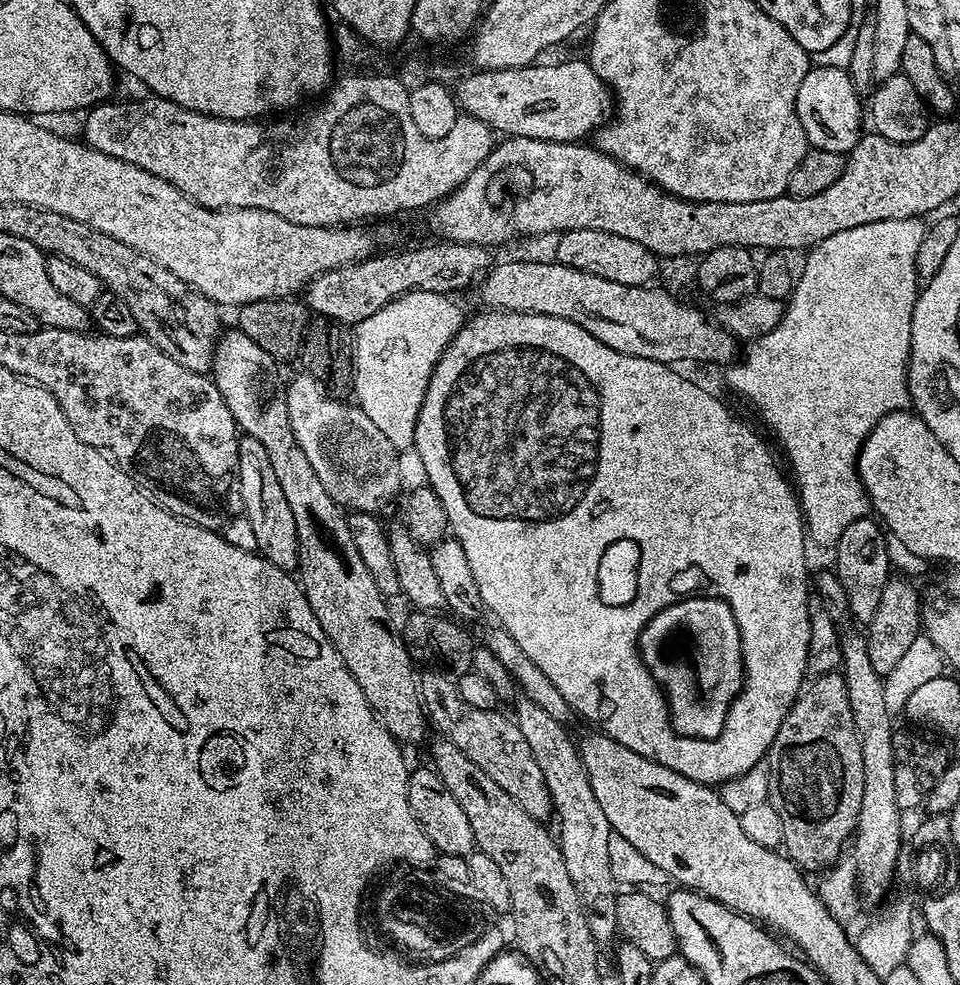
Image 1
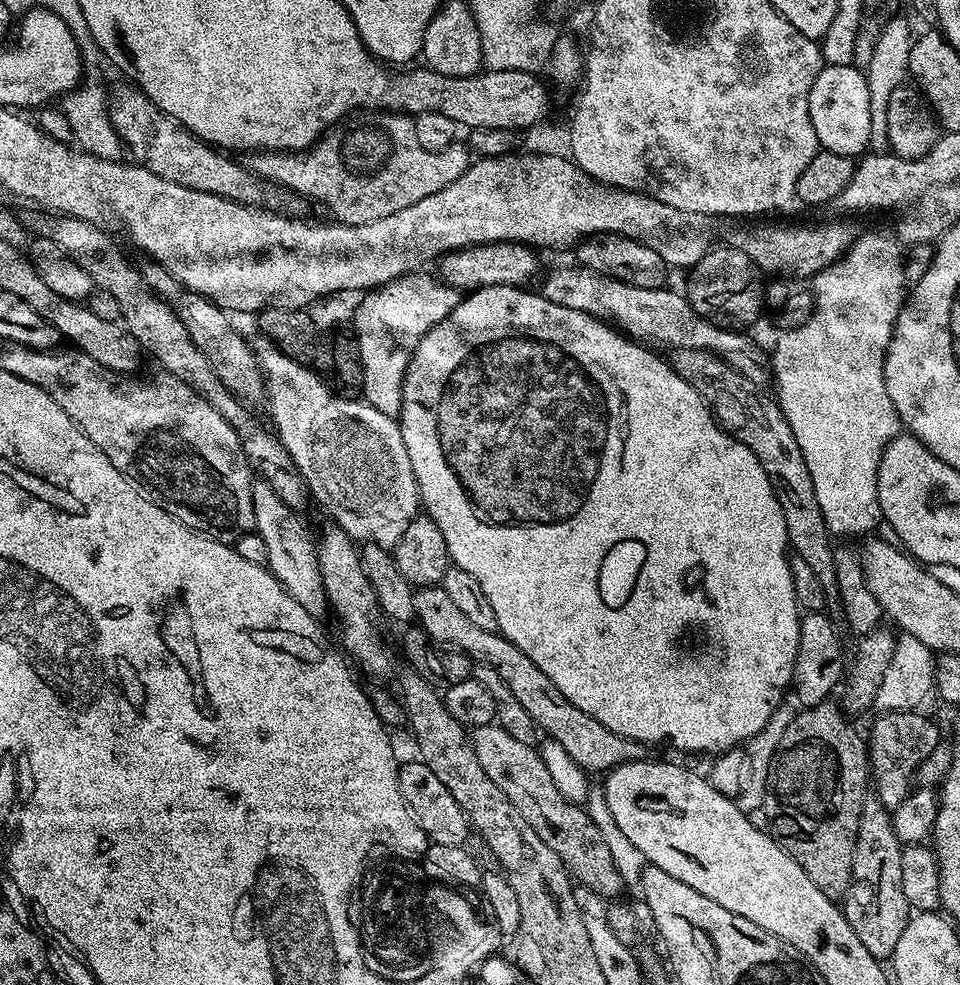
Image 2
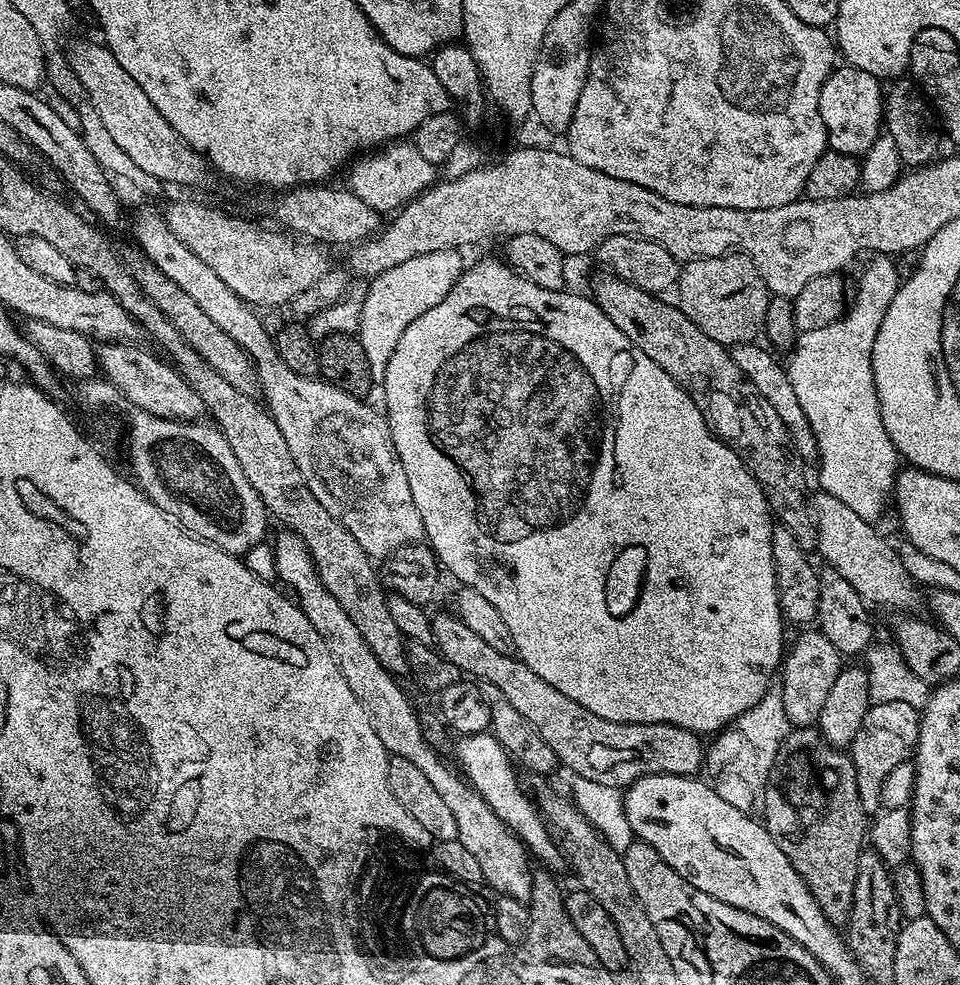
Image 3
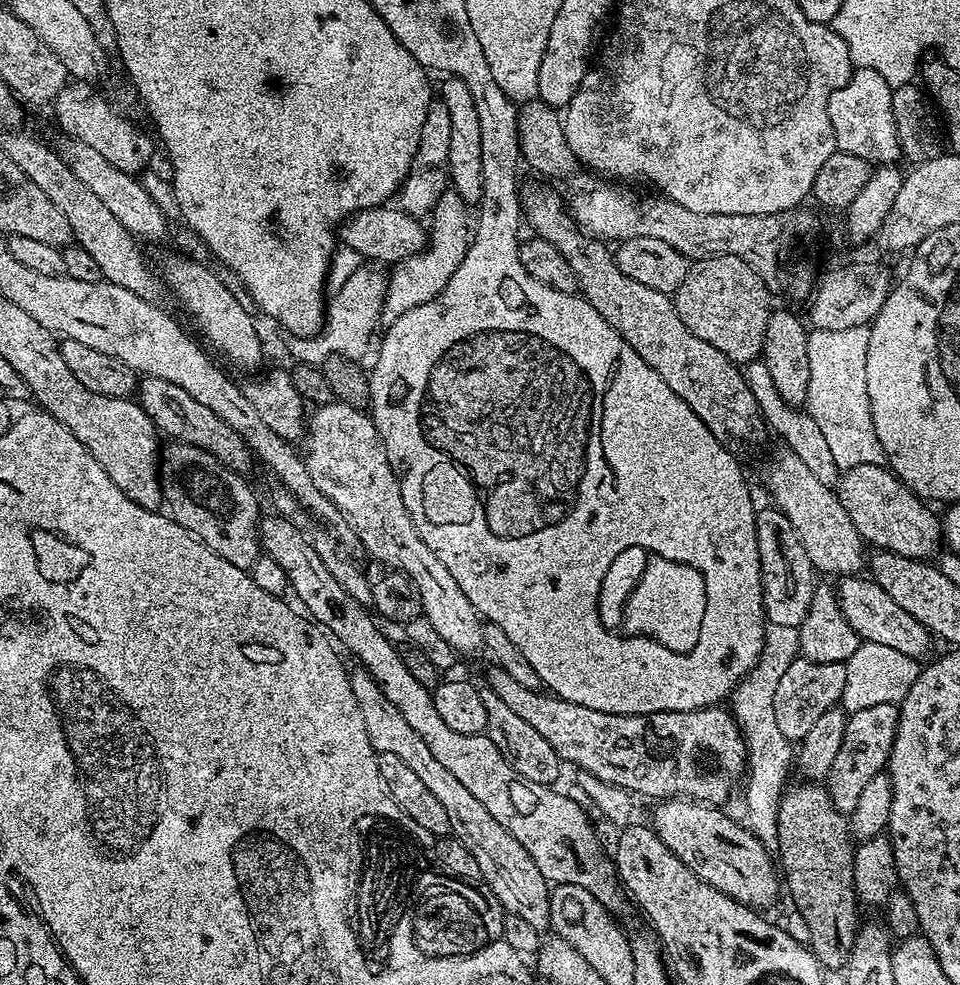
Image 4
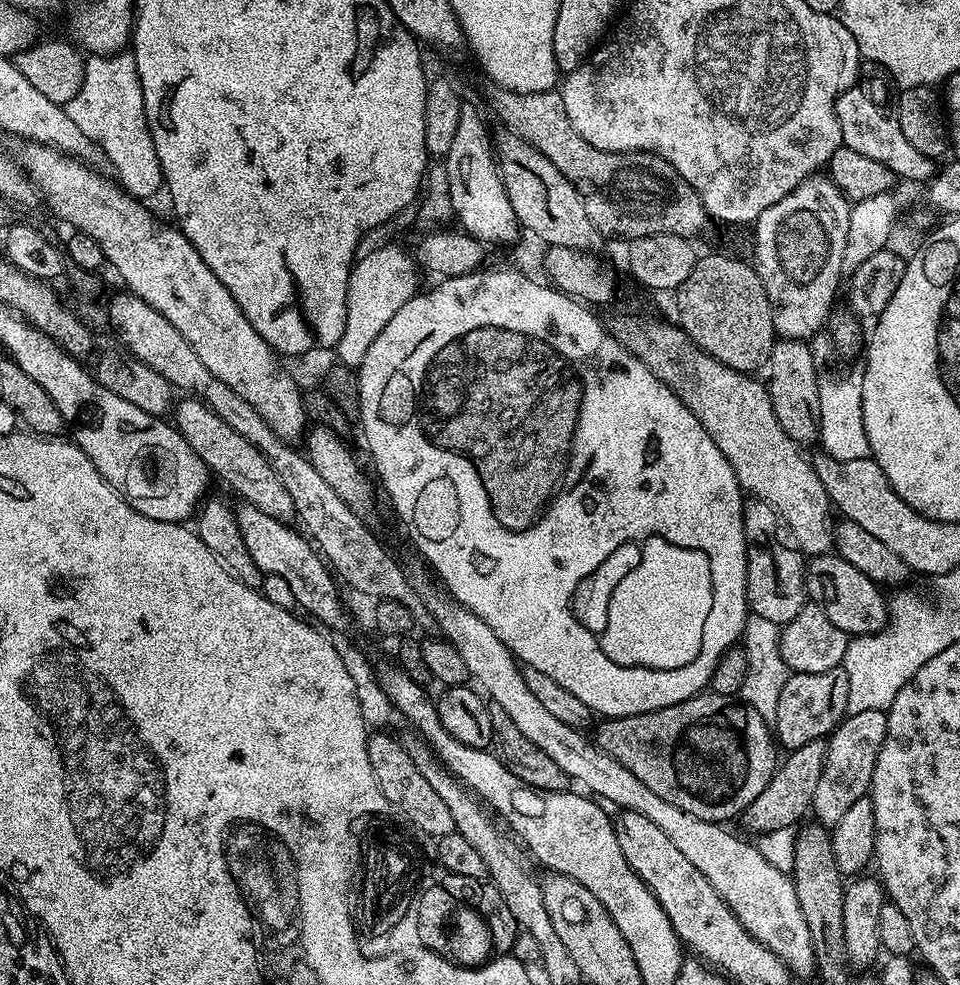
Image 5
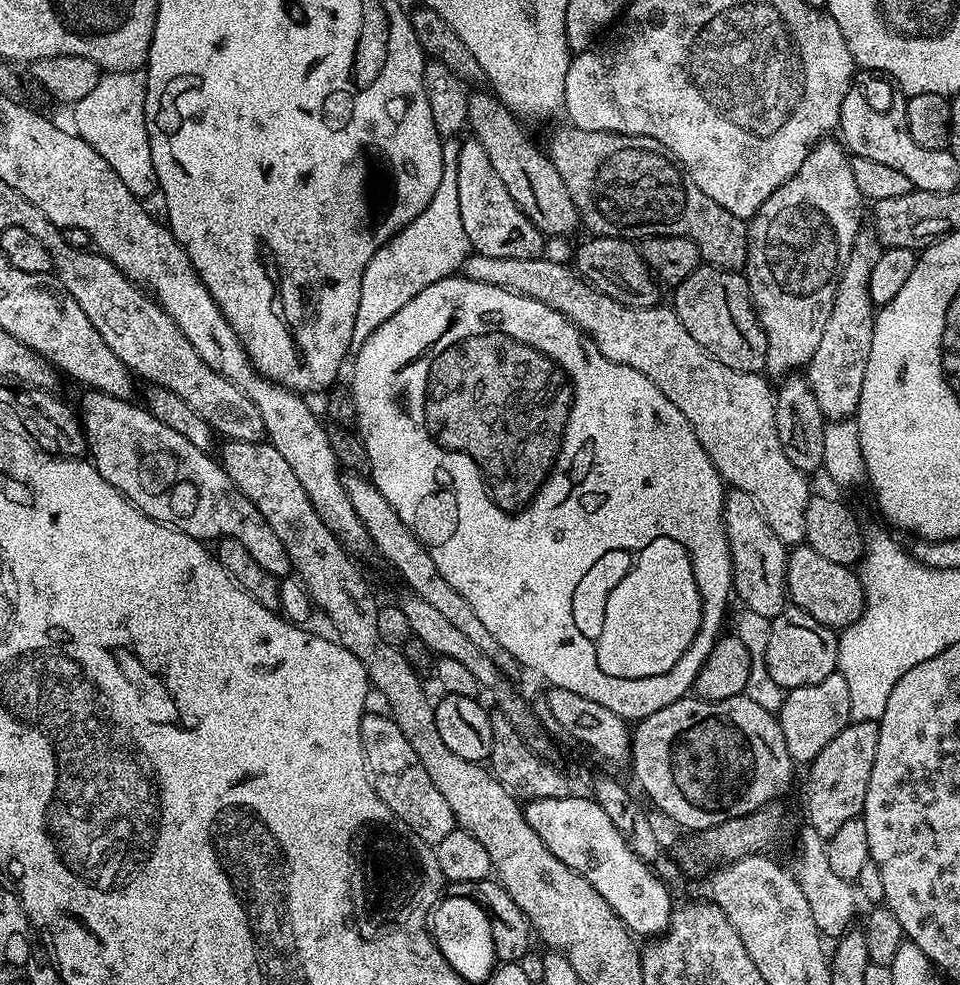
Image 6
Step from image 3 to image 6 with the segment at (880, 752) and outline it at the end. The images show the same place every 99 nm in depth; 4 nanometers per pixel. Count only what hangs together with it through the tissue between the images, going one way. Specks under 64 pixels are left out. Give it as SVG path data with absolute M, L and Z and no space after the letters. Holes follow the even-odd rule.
M857 720L849 723L847 728L807 765L808 772L808 797L804 804L808 807L808 818L806 824L818 830L818 834L827 838L833 836L846 822L857 819L863 813L866 802L866 790L870 786L870 770L874 770L874 754L878 750L879 723L875 720Z

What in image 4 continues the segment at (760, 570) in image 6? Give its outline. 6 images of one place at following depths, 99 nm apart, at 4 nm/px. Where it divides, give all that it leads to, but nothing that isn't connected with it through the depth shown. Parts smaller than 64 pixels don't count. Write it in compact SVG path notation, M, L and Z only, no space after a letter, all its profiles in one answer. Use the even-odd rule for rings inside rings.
M775 506L761 507L756 513L756 532L762 570L764 618L768 624L799 628L806 618L816 585L816 571L805 546L790 526L789 519Z

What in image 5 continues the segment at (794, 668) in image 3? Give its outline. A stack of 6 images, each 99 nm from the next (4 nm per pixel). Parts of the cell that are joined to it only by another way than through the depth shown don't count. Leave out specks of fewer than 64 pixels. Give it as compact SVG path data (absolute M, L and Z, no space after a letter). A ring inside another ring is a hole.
M842 666L826 670L822 674L792 672L782 688L782 694L779 695L774 721L774 736L779 747L791 750L798 746L806 746L806 742L824 740L831 736L841 720L849 715L849 698L850 678Z

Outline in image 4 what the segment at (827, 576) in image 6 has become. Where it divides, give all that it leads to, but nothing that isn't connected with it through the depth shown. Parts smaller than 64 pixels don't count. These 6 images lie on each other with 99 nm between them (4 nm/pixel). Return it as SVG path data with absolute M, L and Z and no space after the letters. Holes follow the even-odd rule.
M863 575L843 577L838 584L838 595L840 598L840 609L846 614L846 622L854 626L854 630L860 635L861 641L878 646L890 646L890 650L898 650L906 654L911 660L923 661L923 656L932 648L934 637L918 618L910 618L882 586L878 586L876 581L865 578Z

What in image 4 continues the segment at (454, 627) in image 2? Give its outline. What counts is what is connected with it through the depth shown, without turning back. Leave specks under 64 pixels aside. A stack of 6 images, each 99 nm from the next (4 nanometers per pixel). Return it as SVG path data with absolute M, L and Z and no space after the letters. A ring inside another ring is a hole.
M495 666L489 667L487 687L494 690L494 694L498 694L498 698L502 698L502 702L506 702L506 706L510 706L510 710L514 710L514 714L519 714L522 719L530 726L534 726L534 730L538 730L538 734L542 734L542 738L546 738L546 742L550 742L550 746L554 746L554 750L559 754L561 761L565 765L577 764L575 767L582 772L588 772L598 777L604 783L612 784L614 787L627 789L637 797L642 796L660 796L656 798L683 798L686 800L699 800L701 804L711 804L720 806L725 803L735 793L736 783L743 781L746 776L748 765L748 747L745 744L745 736L741 731L741 725L737 723L736 717L727 707L713 706L710 708L699 708L698 710L690 710L689 712L651 712L650 714L642 714L641 716L623 716L622 714L610 714L602 710L590 710L590 706L578 706L569 700L563 700L561 696L554 696L544 690L535 688L527 688L521 686L516 679L510 678L510 674L506 674L506 670Z

